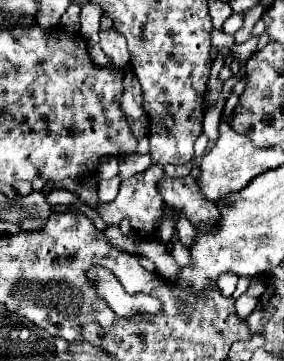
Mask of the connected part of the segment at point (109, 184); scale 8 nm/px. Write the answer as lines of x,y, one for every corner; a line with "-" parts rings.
114,177
110,181
100,181
98,183
98,201
100,203
108,203
118,195
118,187
120,187
120,177

